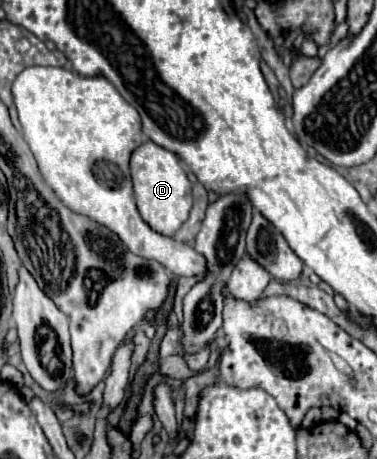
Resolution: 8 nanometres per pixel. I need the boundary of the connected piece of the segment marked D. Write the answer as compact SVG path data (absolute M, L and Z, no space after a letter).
M148 140L132 152L130 172L132 172L133 190L140 216L156 232L172 236L188 220L192 208L192 184L180 166L178 154Z

